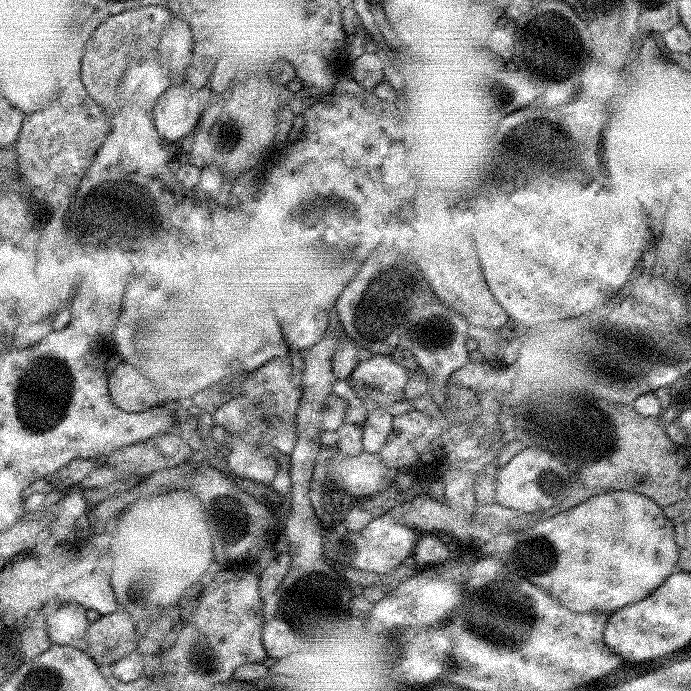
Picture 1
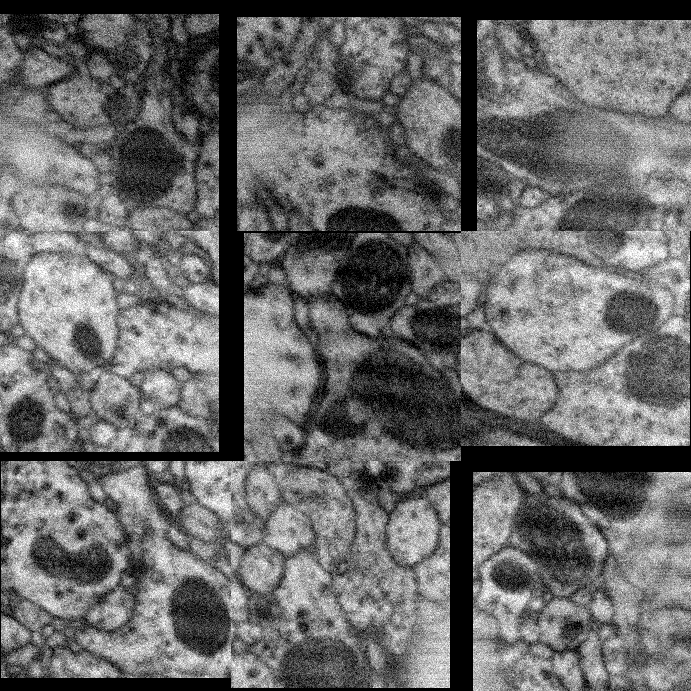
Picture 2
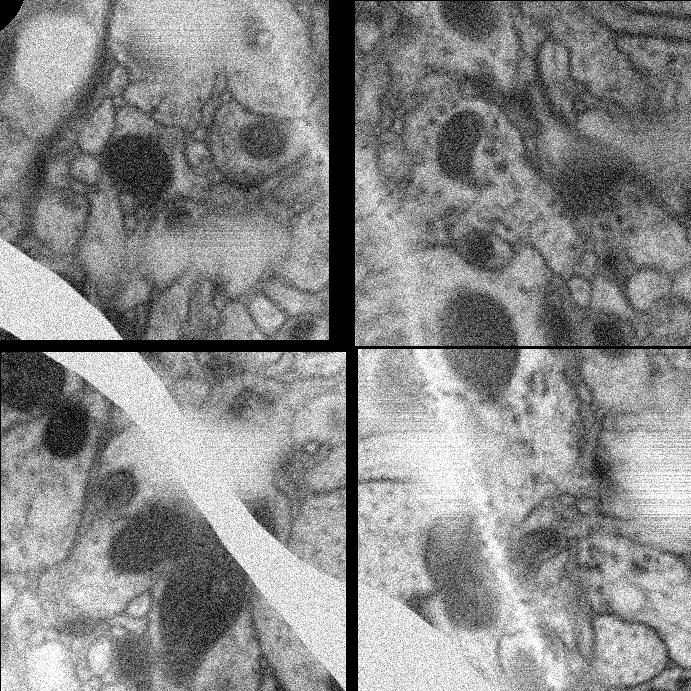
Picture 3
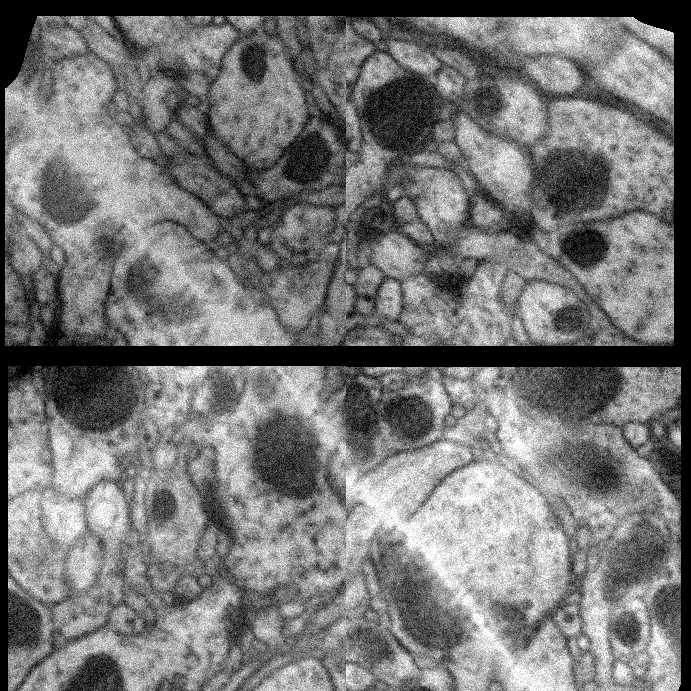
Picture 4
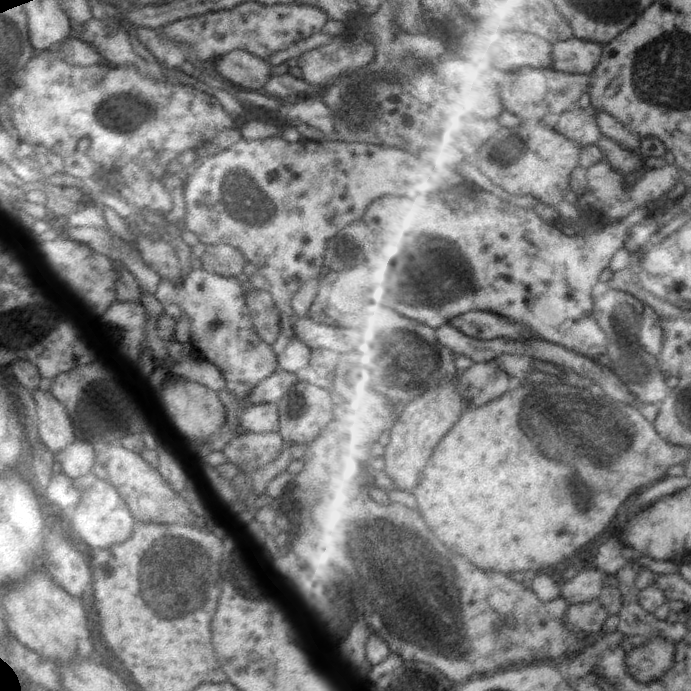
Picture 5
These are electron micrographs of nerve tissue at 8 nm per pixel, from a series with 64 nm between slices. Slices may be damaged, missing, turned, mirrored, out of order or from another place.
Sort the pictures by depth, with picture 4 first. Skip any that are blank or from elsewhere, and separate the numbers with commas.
4, 1, 2, 3, 5

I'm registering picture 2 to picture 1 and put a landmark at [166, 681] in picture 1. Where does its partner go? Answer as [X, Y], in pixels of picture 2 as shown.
[64, 444]

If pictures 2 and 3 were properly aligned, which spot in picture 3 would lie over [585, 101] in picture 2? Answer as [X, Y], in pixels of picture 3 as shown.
[253, 602]

